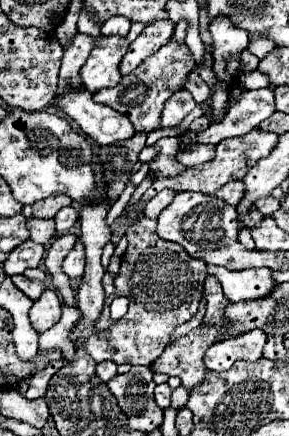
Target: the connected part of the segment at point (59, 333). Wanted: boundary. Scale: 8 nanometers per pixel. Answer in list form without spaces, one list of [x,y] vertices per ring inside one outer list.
[[[67,307],[67,309],[63,309],[63,317],[61,317],[61,321],[59,321],[55,327],[51,327],[47,333],[43,333],[43,335],[39,337],[39,349],[43,349],[43,351],[61,349],[65,359],[71,361],[75,354],[75,348],[67,335],[69,335],[73,323],[79,321],[79,317],[81,317],[81,315],[79,315],[79,311],[77,311],[75,307]]]

